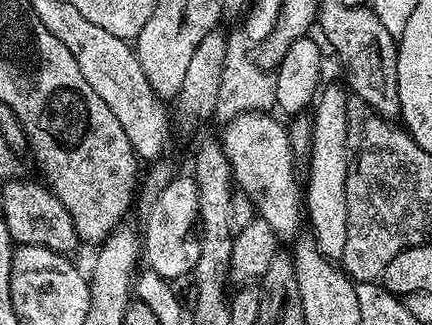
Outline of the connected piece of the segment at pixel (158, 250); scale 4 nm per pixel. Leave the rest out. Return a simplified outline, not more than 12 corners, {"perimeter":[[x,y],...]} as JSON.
{"perimeter":[[175,176],[145,215],[144,262],[172,279],[198,265],[197,185]]}

